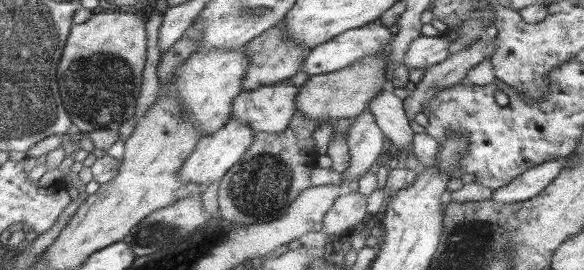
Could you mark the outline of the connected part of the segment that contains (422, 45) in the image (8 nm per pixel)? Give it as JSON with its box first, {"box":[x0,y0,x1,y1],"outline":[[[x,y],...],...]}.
{"box":[404,35,451,70],"outline":[[[439,35],[417,37],[405,53],[404,63],[407,69],[427,70],[431,66],[447,61],[448,56],[451,55],[449,43],[446,38]]]}

